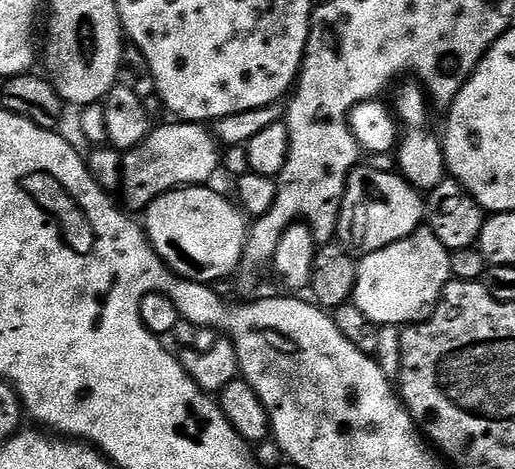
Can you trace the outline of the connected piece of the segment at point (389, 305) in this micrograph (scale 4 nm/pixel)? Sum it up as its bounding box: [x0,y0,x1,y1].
[353,228,452,328]

